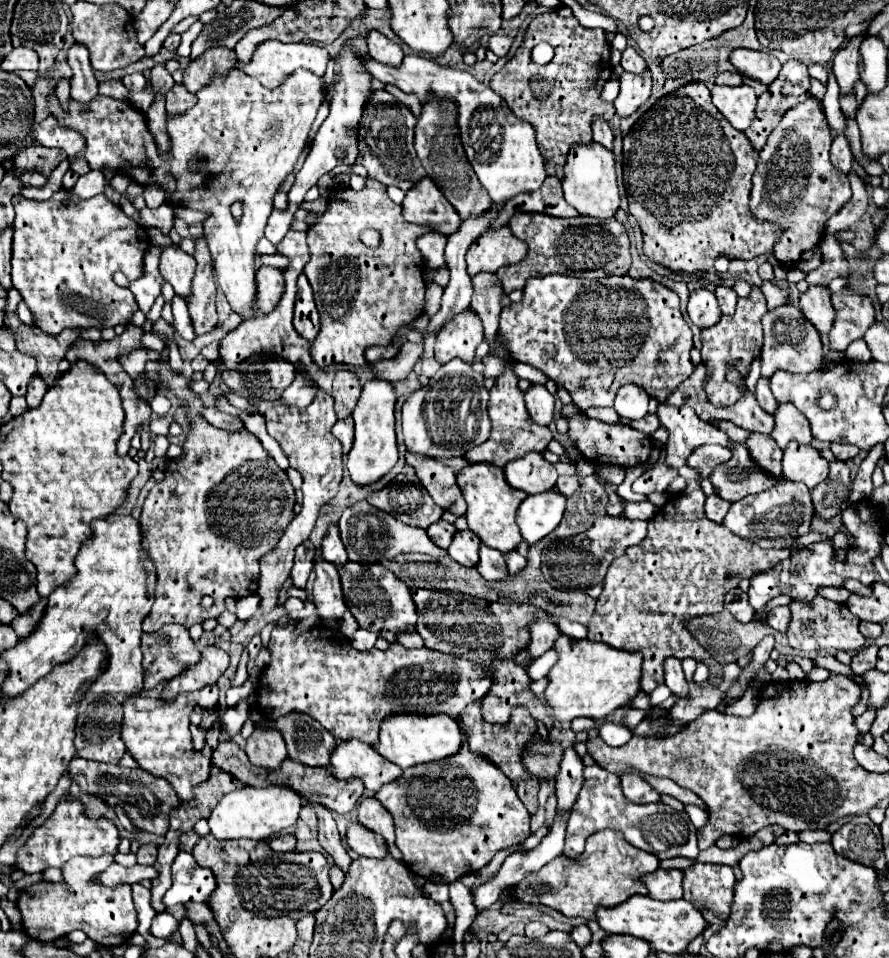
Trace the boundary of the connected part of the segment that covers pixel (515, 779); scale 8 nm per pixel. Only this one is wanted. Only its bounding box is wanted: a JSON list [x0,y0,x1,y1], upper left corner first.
[457,702,541,814]

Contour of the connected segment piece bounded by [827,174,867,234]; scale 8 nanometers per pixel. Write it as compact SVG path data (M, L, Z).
M851 174L849 180L851 180L853 198L835 216L829 218L829 222L827 222L827 232L829 234L837 234L841 230L849 230L867 210L867 192L865 192L863 180L857 174Z

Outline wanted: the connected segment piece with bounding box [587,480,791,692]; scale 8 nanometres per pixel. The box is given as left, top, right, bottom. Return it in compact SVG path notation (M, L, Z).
M687 480L687 488L673 496L663 508L657 510L657 514L649 520L647 536L641 544L627 548L627 552L613 560L613 564L607 570L603 592L597 598L595 614L587 624L587 638L595 642L605 642L619 650L629 652L641 652L643 654L643 678L641 688L645 692L651 692L655 686L663 682L663 662L665 658L673 656L679 660L693 658L697 662L703 662L709 668L709 678L701 684L715 684L719 686L723 682L723 666L715 662L715 658L709 656L709 652L687 632L685 624L691 618L705 616L705 614L717 614L723 610L723 598L731 588L737 588L743 578L751 578L751 574L759 570L769 570L781 560L789 558L789 550L765 550L749 540L743 540L735 536L733 532L727 532L727 528L713 524L703 510L705 494L699 486L699 480Z

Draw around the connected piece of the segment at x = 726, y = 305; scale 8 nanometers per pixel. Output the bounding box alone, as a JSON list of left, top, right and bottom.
[715,286,737,314]

